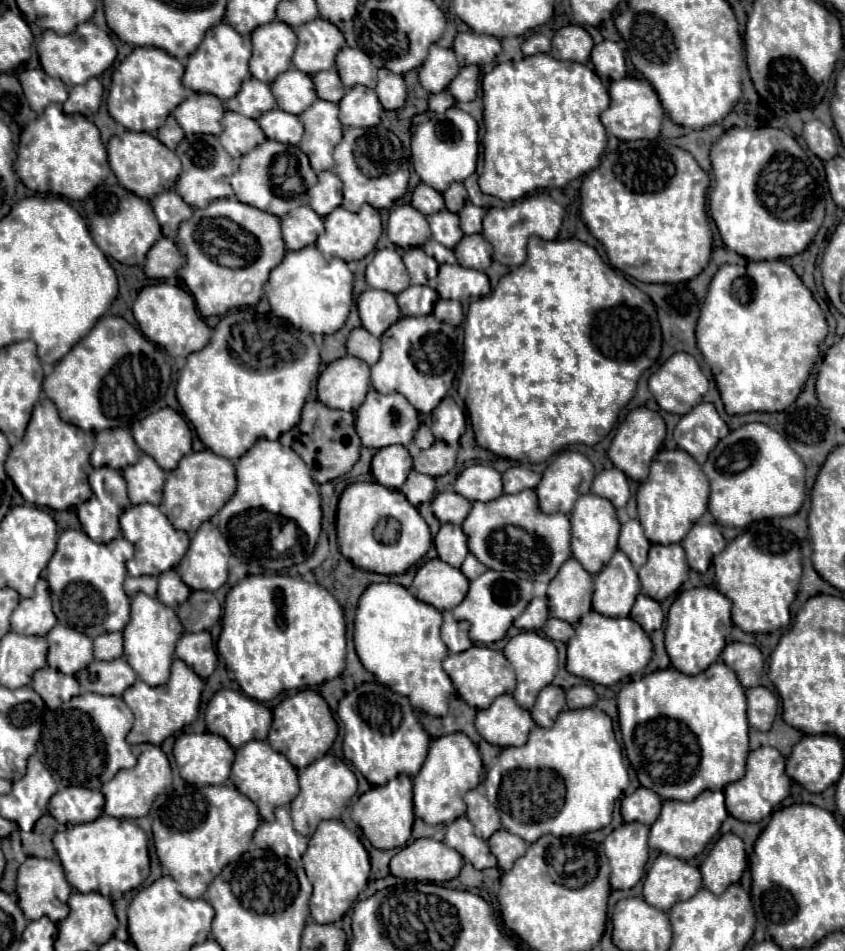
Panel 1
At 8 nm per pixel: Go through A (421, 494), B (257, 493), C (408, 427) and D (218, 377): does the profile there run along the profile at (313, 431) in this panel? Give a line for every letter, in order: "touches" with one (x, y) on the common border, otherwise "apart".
A: apart
B: touches (305, 464)
C: touches (357, 432)
D: touches (301, 413)

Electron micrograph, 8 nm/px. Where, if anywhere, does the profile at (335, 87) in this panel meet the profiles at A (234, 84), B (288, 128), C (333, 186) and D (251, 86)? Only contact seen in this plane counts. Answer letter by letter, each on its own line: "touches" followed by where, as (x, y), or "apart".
A: apart
B: apart
C: apart
D: apart

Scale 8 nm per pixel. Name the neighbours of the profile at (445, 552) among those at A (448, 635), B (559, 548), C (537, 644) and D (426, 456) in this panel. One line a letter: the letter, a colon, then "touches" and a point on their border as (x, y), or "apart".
A: apart
B: touches (466, 538)
C: apart
D: apart

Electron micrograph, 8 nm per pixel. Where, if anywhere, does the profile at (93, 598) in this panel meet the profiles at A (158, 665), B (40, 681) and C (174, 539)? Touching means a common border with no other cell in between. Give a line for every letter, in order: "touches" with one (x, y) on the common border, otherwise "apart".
A: touches (129, 615)
B: apart
C: touches (131, 558)

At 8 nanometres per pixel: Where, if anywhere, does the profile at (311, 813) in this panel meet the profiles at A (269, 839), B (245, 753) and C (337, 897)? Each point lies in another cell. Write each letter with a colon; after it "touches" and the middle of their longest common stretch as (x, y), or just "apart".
A: touches (293, 825)
B: touches (298, 789)
C: touches (324, 820)

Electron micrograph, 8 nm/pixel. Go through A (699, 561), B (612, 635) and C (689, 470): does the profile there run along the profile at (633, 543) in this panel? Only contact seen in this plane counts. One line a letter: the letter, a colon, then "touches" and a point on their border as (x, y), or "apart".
A: apart
B: apart
C: touches (643, 531)

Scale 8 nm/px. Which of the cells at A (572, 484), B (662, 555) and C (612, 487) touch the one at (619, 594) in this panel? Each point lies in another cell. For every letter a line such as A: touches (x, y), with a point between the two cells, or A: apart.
A: apart
B: touches (639, 580)
C: apart

